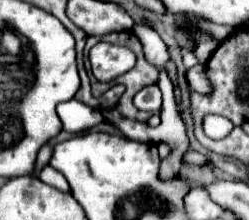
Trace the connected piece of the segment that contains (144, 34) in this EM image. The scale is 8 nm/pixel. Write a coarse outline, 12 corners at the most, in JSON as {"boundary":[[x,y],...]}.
{"boundary":[[135,25],[149,63],[165,63],[167,47],[153,29]]}

